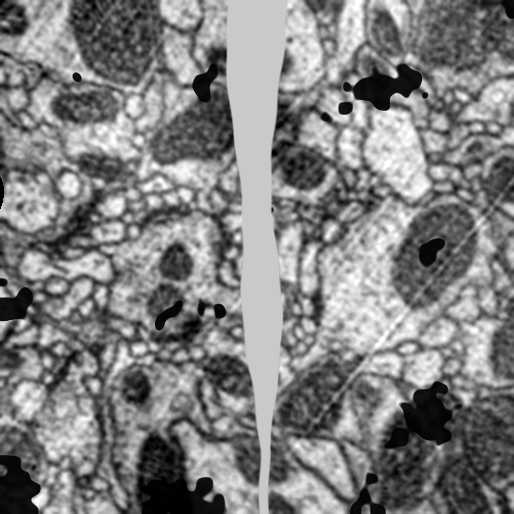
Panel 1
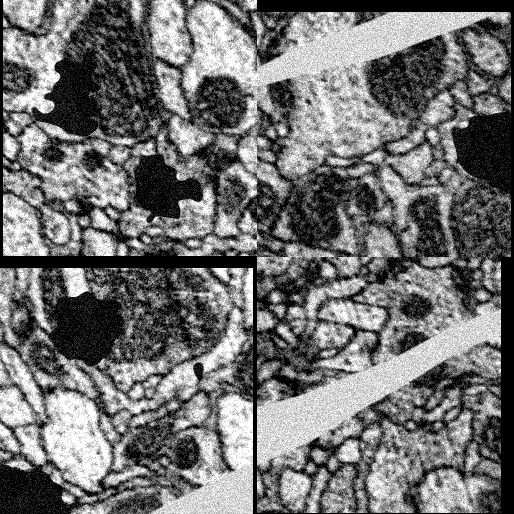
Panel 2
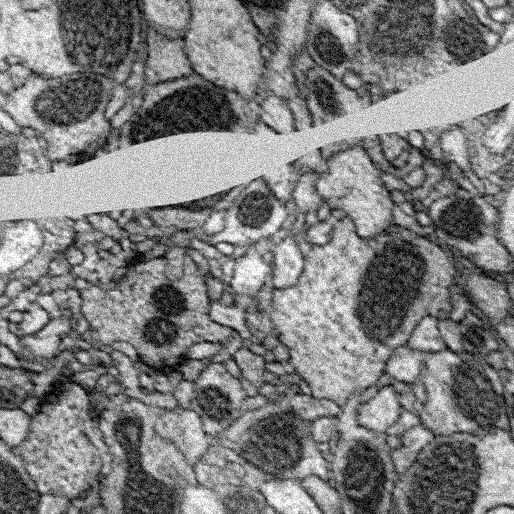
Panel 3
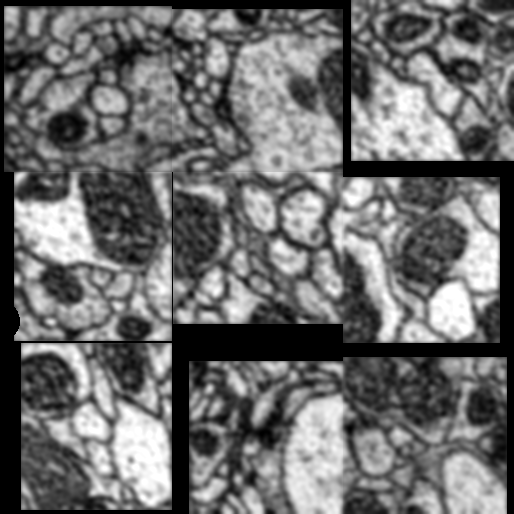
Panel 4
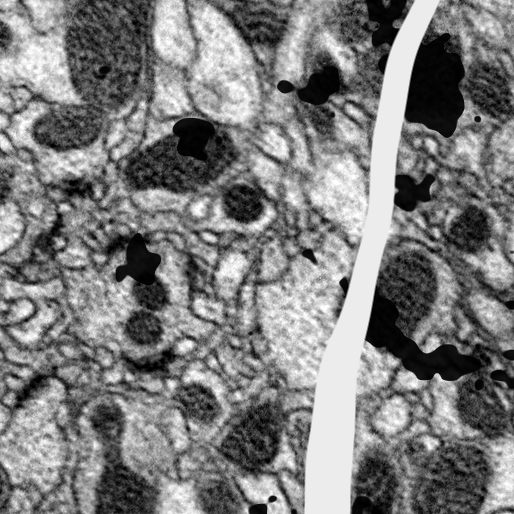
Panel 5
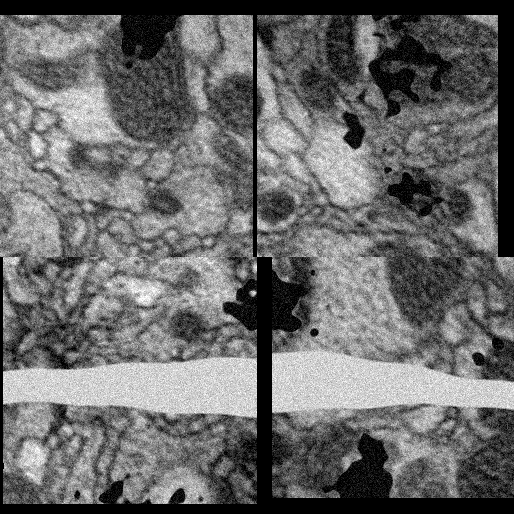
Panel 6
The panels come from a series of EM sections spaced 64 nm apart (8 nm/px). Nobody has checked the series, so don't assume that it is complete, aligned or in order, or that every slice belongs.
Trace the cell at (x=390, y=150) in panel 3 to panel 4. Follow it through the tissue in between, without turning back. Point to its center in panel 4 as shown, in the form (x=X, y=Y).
(x=344, y=482)

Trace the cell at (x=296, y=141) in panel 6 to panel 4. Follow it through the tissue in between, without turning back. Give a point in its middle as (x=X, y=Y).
(x=89, y=422)

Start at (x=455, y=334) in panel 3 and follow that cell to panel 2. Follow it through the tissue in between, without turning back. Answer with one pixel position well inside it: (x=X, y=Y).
(x=461, y=92)

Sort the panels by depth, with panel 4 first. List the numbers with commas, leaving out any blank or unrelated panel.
4, 6, 2, 1, 5, 3

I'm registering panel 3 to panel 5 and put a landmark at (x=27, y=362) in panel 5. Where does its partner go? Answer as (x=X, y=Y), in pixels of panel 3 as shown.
(x=44, y=369)

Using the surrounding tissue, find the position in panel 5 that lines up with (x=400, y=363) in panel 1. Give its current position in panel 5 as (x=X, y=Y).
(x=373, y=409)

